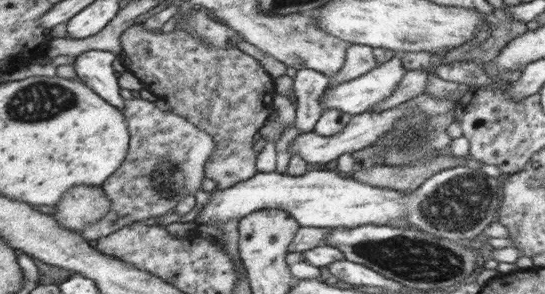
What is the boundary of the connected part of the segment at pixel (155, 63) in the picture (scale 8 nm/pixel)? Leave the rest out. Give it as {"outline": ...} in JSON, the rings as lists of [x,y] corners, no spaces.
{"outline":[[[138,24],[137,26],[129,27],[122,34],[121,40],[122,52],[119,58],[126,69],[137,77],[140,83],[152,91],[154,95],[164,99],[172,107],[173,111],[177,111],[183,118],[188,119],[194,126],[200,127],[213,138],[215,149],[205,164],[206,177],[213,187],[226,189],[231,185],[249,179],[249,177],[258,173],[258,169],[262,169],[262,165],[258,165],[259,153],[254,151],[252,147],[254,147],[254,137],[258,137],[258,132],[262,132],[265,123],[270,121],[270,114],[275,112],[275,97],[278,97],[278,85],[274,84],[274,73],[270,73],[270,69],[266,69],[266,65],[262,65],[262,61],[258,61],[258,57],[251,57],[250,53],[243,53],[237,47],[215,48],[210,45],[209,41],[204,41],[201,37],[188,33],[185,29],[176,29],[176,31],[164,33],[159,29],[146,29],[144,24]]]}

